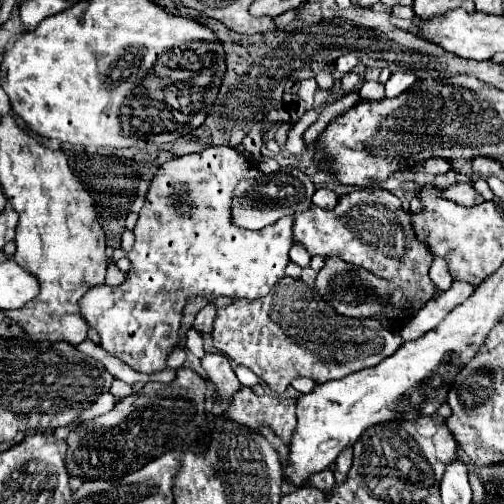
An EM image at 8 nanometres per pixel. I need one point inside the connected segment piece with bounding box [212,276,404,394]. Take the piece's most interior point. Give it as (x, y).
(291, 332)

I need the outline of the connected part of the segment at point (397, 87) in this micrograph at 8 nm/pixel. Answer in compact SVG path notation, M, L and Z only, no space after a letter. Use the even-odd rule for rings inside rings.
M394 72L394 74L388 78L388 82L386 82L386 96L388 96L388 98L398 96L398 94L402 94L404 90L408 90L414 82L416 82L414 74L410 74L410 72Z

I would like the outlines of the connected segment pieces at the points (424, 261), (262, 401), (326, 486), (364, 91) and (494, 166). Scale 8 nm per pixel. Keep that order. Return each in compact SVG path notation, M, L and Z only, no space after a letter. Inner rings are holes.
M362 188L356 192L350 192L338 200L338 206L332 210L322 210L318 206L310 206L306 212L300 212L294 216L294 240L302 242L310 254L318 256L338 256L346 262L358 264L370 272L374 272L380 278L388 278L394 282L394 286L404 288L404 296L408 298L410 306L422 308L426 300L434 296L434 282L428 278L428 270L432 264L430 250L414 238L414 228L410 226L410 210L402 208L402 202L392 192L386 192L382 188Z
M242 386L222 418L248 426L254 432L260 432L260 428L266 424L284 444L290 444L290 438L296 430L296 398L280 398L272 392L258 396L252 388Z
M324 470L324 472L318 472L314 476L308 478L308 486L316 486L318 490L322 492L332 492L336 488L336 480L334 480L334 474L332 470Z
M364 80L358 94L362 96L362 100L382 100L384 98L384 84L374 82L374 80Z
M474 158L472 160L472 172L476 174L492 174L492 172L498 172L500 170L500 164L492 158Z

